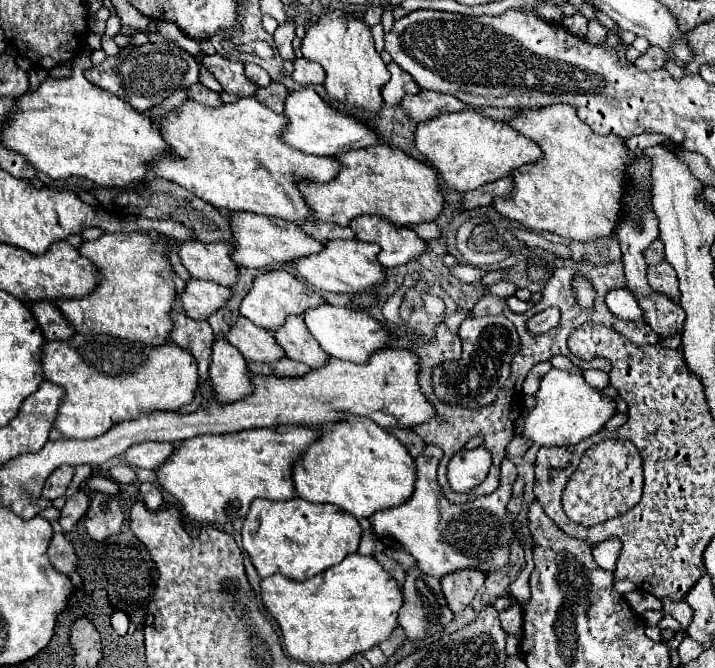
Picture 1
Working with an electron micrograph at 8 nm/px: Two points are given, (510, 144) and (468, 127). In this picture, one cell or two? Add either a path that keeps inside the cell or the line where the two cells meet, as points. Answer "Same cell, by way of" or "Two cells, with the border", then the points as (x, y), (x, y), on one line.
Same cell, by way of (499, 148)

